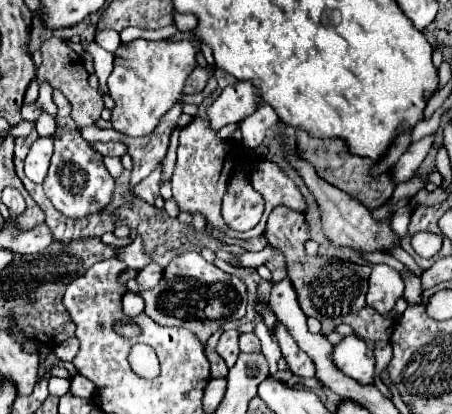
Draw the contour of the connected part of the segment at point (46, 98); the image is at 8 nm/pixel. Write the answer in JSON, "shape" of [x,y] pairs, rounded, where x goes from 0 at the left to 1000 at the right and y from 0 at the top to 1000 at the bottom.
{"shape":[[[104,198],[93,200],[86,210],[86,232],[82,246],[95,261],[95,268],[104,271],[115,283],[124,285],[126,258],[115,244],[115,222],[117,215]]]}

